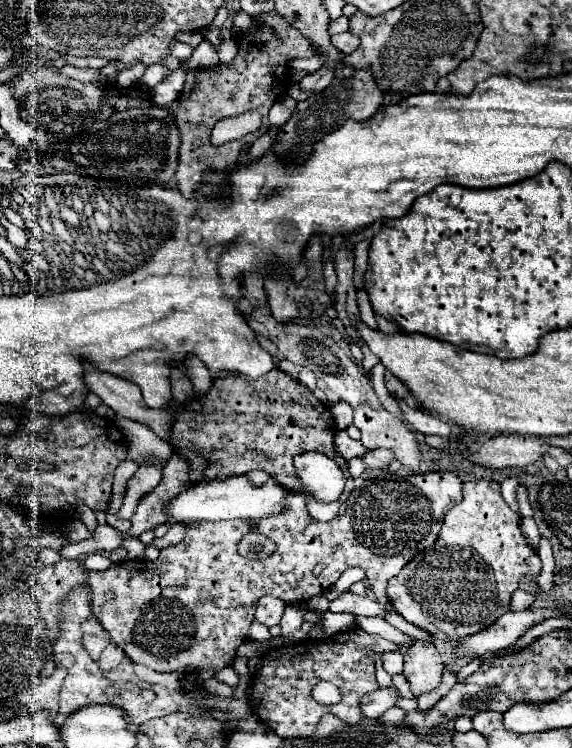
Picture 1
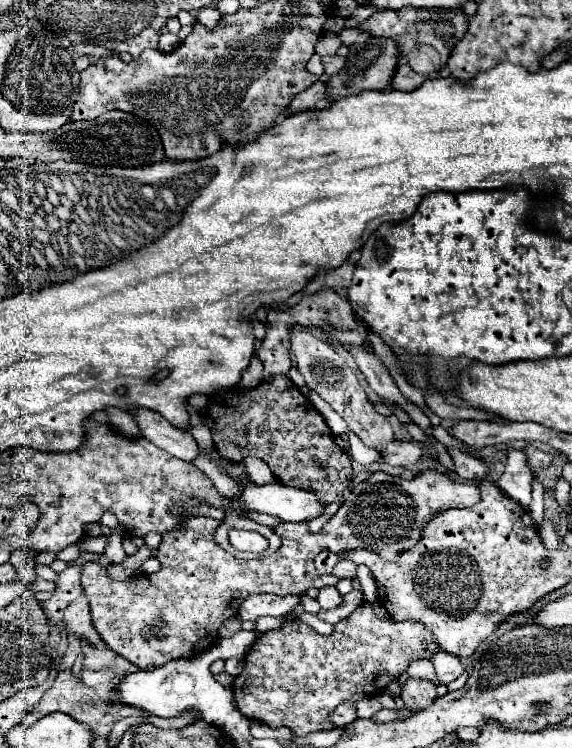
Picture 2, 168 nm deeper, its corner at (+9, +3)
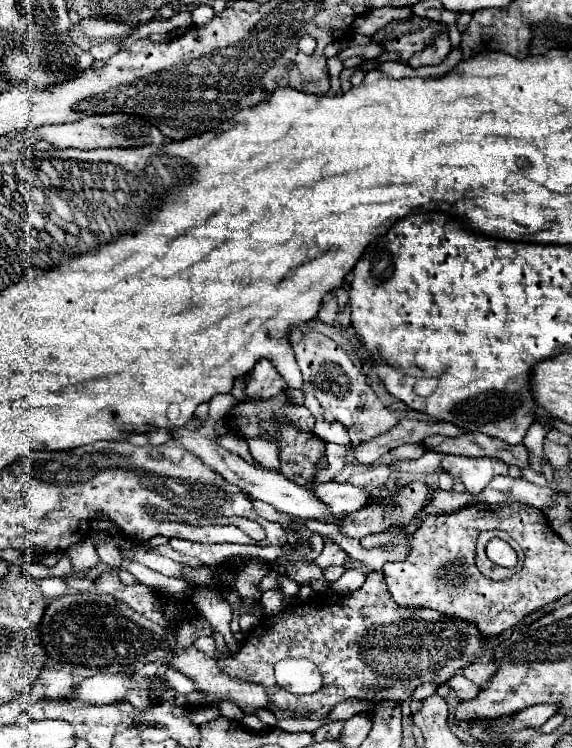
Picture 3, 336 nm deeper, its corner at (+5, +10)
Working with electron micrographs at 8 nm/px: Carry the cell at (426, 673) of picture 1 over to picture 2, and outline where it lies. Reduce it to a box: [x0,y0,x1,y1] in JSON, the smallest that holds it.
[402,677,436,711]

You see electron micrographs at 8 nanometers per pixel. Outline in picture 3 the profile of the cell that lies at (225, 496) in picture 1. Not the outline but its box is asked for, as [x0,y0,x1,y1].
[312,482,374,516]

